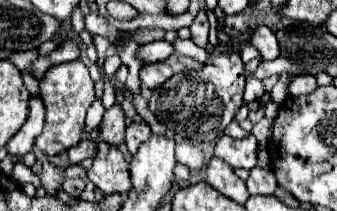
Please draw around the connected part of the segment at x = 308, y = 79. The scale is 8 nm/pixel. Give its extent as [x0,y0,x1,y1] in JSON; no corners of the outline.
[288,75,318,97]

